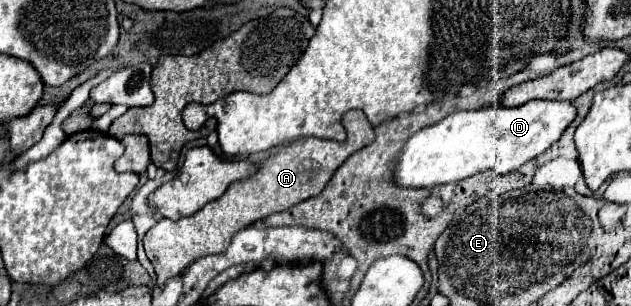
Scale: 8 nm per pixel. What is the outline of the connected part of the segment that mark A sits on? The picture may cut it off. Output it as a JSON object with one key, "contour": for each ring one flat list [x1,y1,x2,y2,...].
{"contour":[[360,109,344,113,342,125,348,133,348,139,344,143,322,141,318,137,300,137,290,145,284,145,276,155,264,159,260,163,260,169,256,169,256,173,252,173,248,179,234,181,222,197,206,203,194,215,182,217,178,221,160,219,144,235,146,255,156,271,156,285,164,285,166,279,180,275,198,257,222,253,232,241,236,231,246,229,254,221,264,219,276,211,286,211,288,207,318,195,326,187,334,171,352,153,374,141,374,127]]}

